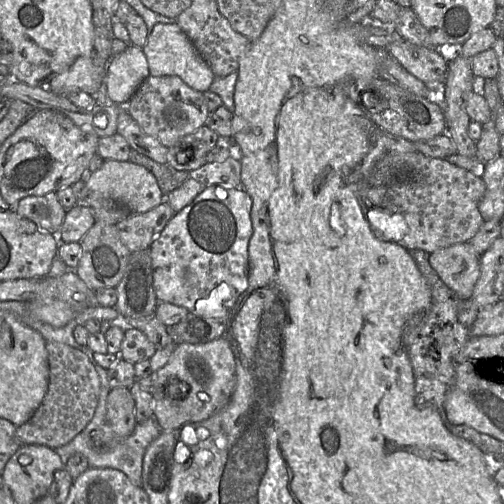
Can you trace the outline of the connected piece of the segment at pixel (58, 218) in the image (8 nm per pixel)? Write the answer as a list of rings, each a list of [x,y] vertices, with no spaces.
[[[49,192],[21,199],[15,212],[33,221],[42,231],[58,236],[67,210],[58,201],[56,192]]]

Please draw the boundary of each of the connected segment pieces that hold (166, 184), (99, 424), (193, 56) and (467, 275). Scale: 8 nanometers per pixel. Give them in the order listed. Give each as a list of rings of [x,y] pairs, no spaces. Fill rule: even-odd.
[[[132,148],[129,161],[148,169],[155,176],[158,186],[165,197],[190,177],[189,172],[176,170],[167,163],[158,163]]]
[[[109,381],[106,383],[106,396],[102,396],[102,389],[101,394],[99,396],[99,401],[97,407],[95,409],[94,415],[86,427],[77,434],[69,443],[64,446],[55,448],[54,450],[60,456],[63,466],[66,465],[68,459],[75,454],[81,454],[87,458],[89,467],[92,468],[112,468],[121,471],[124,473],[128,479],[131,481],[132,484],[135,486],[142,486],[142,466],[143,466],[143,458],[145,451],[149,444],[153,442],[160,434],[162,429],[160,428],[157,420],[152,417],[148,418],[142,422],[137,422],[133,433],[126,437],[126,438],[119,438],[117,437],[113,431],[111,430],[110,426],[107,424],[106,414],[107,414],[107,396],[112,390],[109,386]]]
[[[176,22],[171,24],[155,24],[152,31],[148,34],[143,52],[147,58],[151,76],[178,76],[188,86],[197,91],[210,91],[209,88],[215,75],[208,63],[198,54],[188,36]]]
[[[469,241],[434,251],[429,256],[429,262],[457,298],[467,299],[471,296],[480,275],[480,256]]]

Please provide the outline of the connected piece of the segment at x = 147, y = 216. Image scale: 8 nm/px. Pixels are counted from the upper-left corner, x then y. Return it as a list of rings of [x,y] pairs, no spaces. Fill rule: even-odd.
[[[166,200],[147,212],[129,214],[117,224],[122,243],[130,252],[147,249],[174,214]]]

